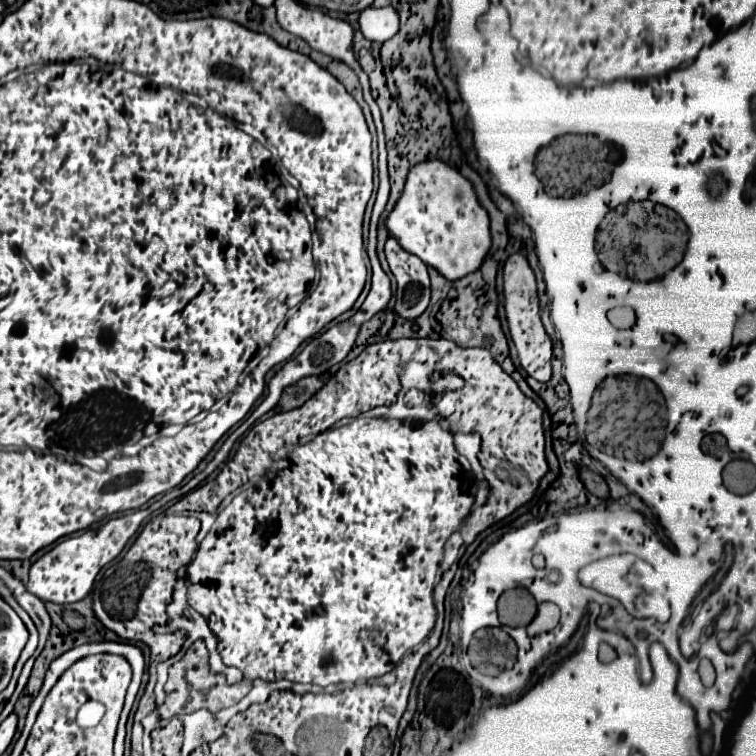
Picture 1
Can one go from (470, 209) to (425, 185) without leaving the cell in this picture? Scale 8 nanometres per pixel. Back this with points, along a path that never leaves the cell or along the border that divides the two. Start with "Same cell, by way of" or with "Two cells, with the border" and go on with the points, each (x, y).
Same cell, by way of (448, 204)

